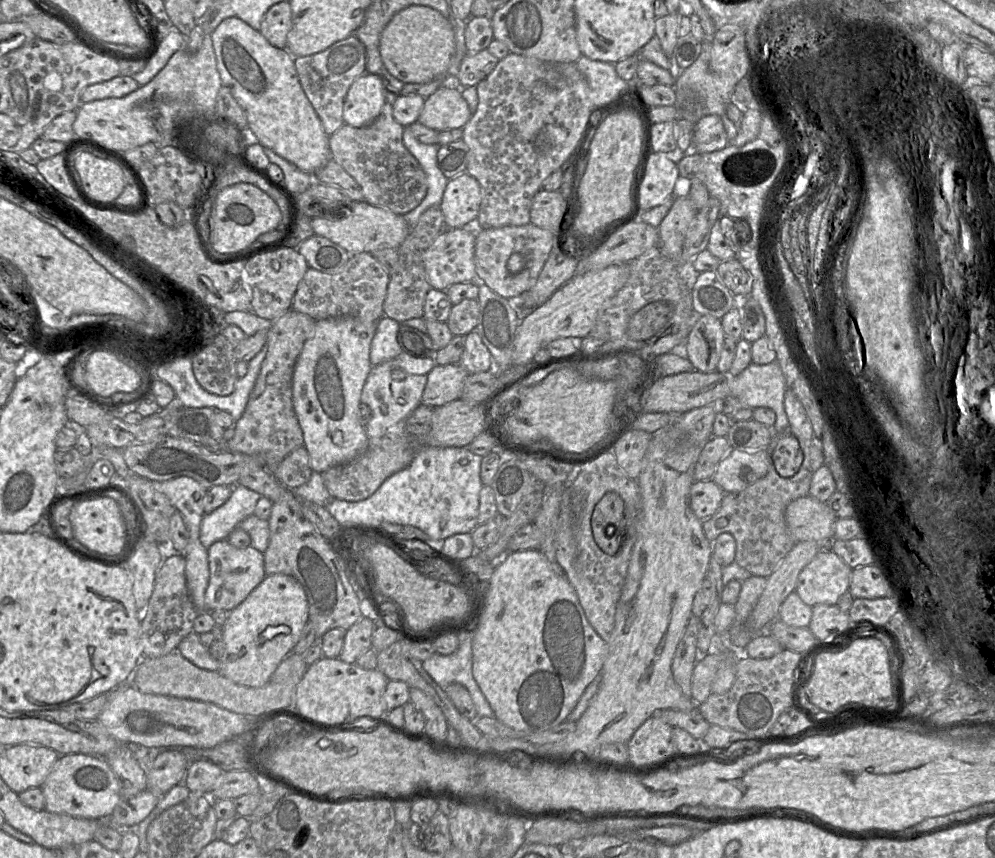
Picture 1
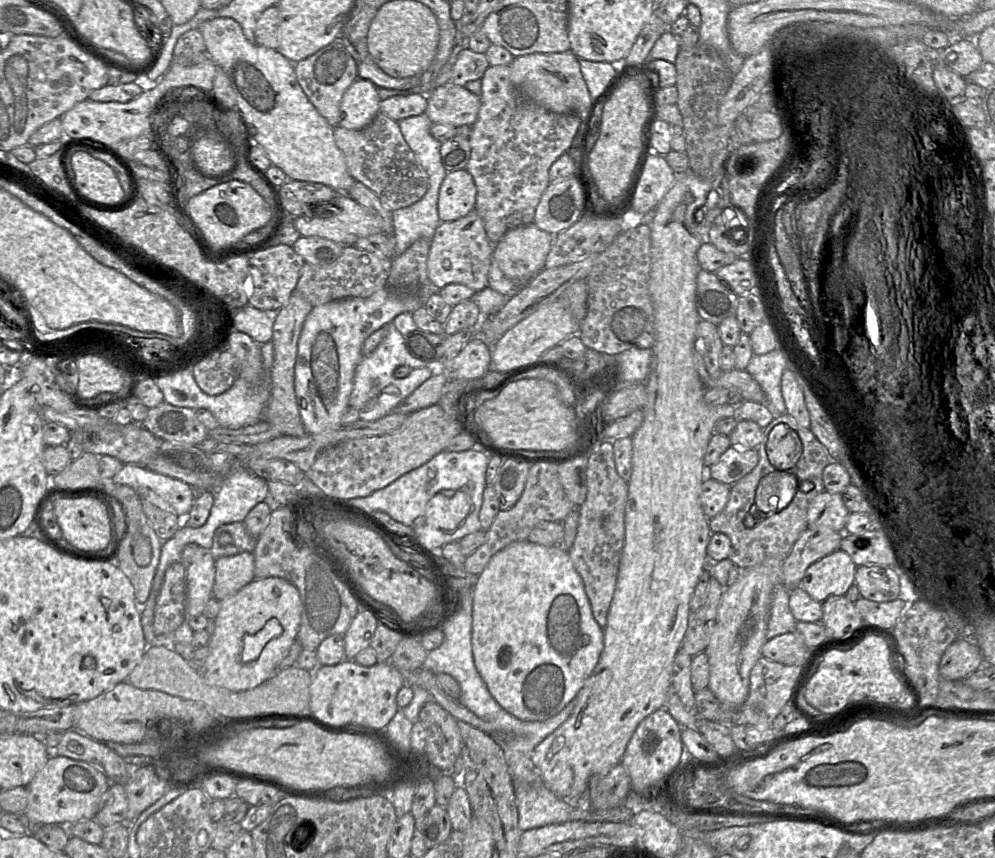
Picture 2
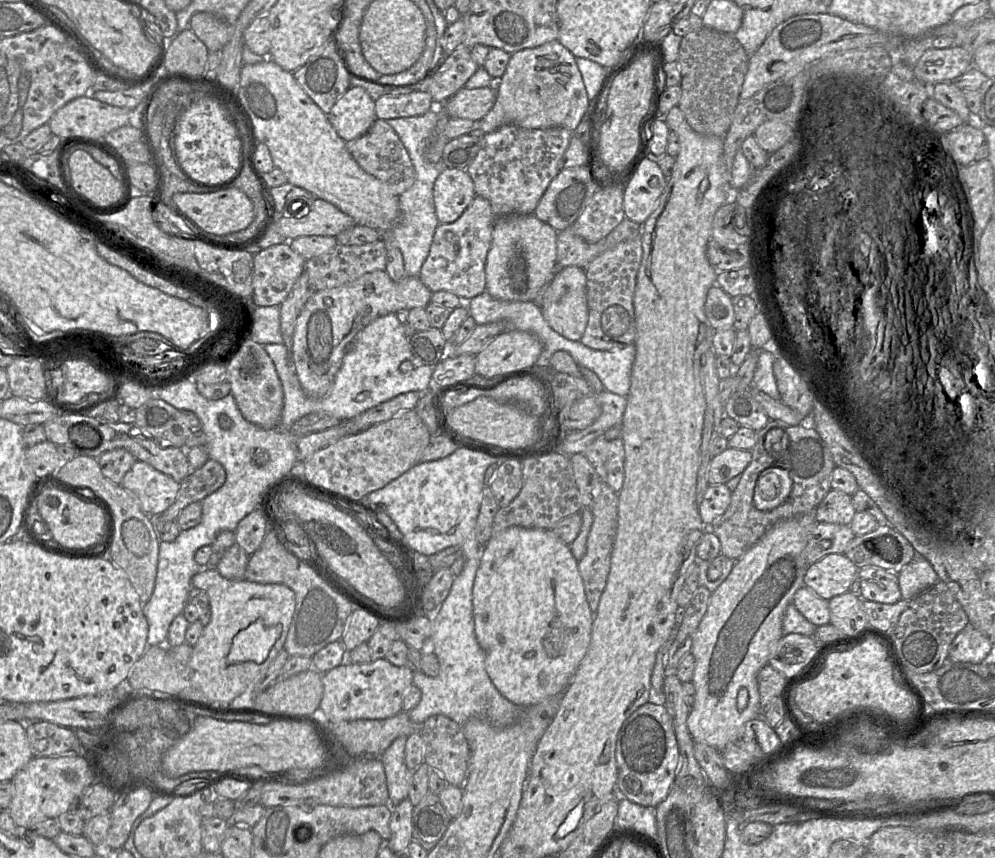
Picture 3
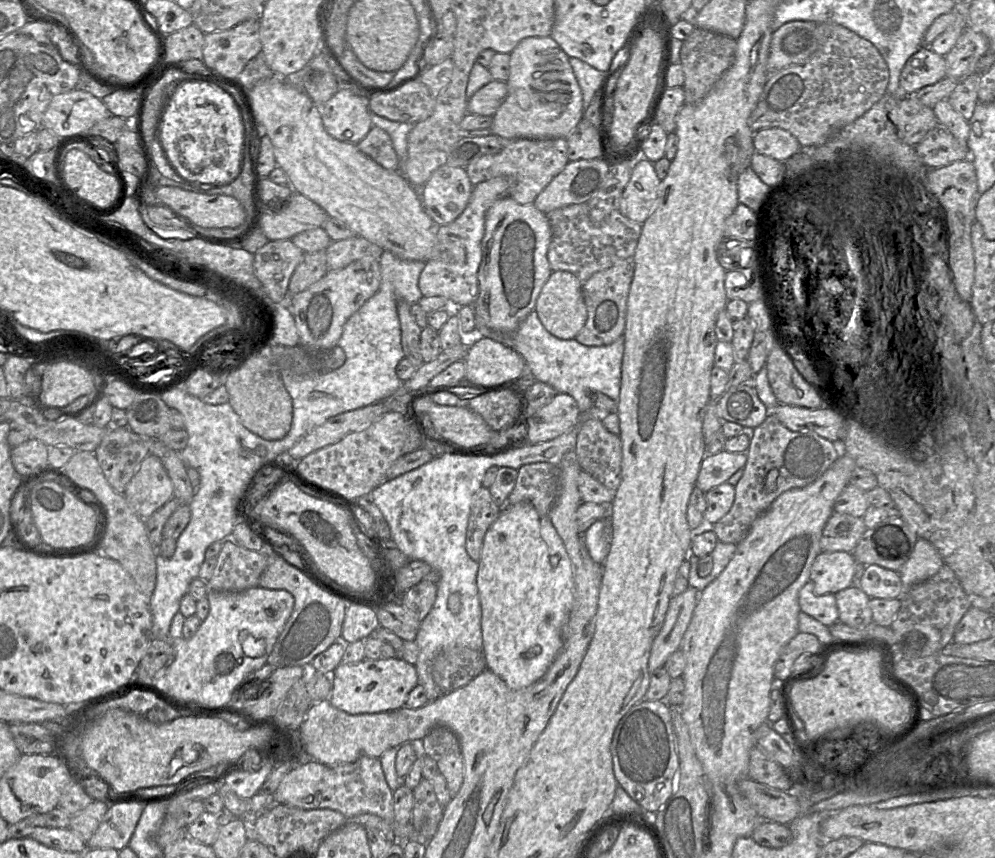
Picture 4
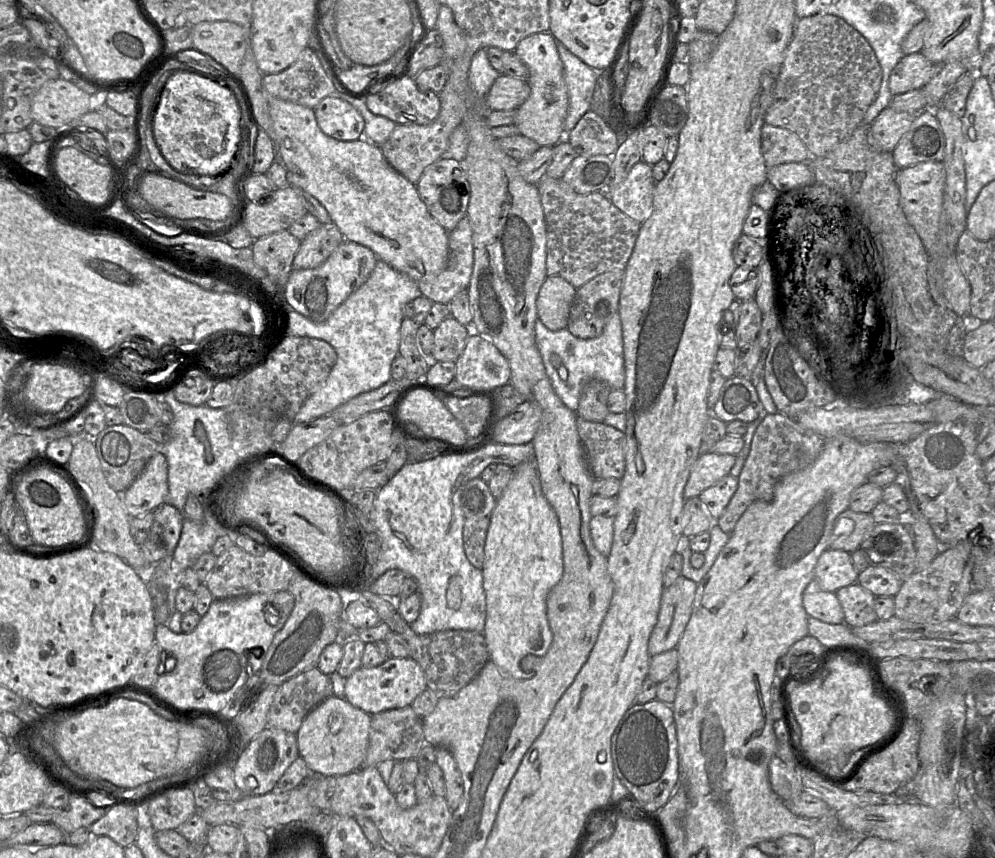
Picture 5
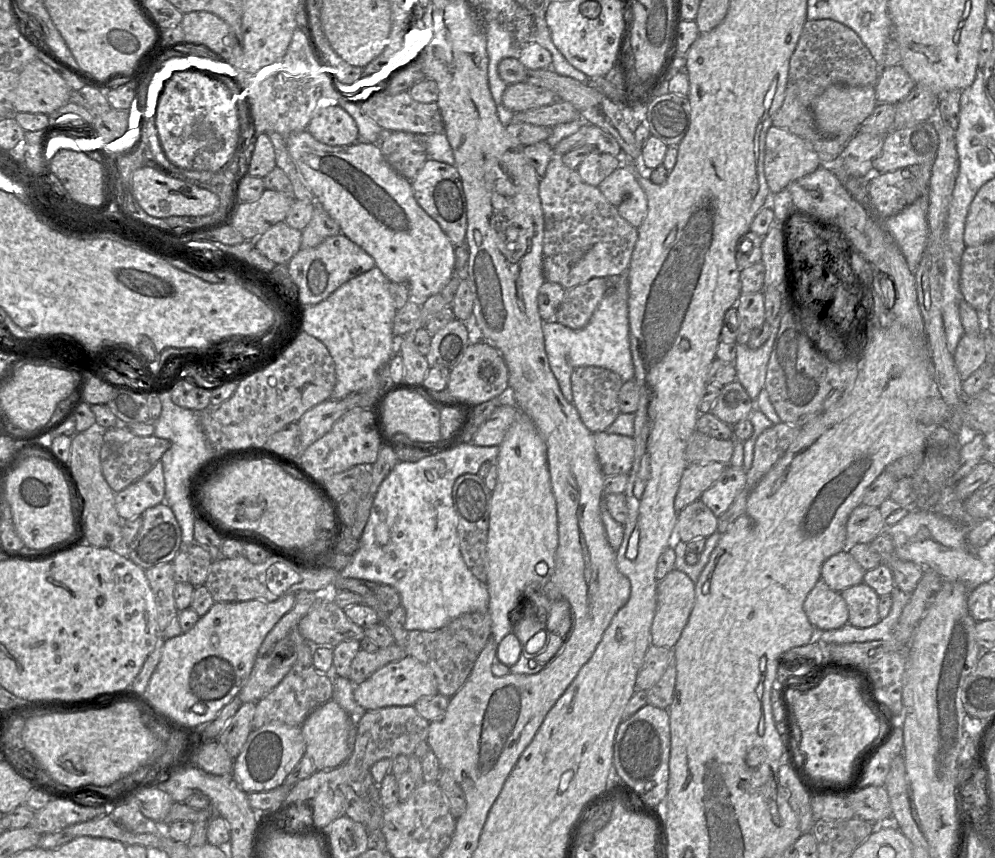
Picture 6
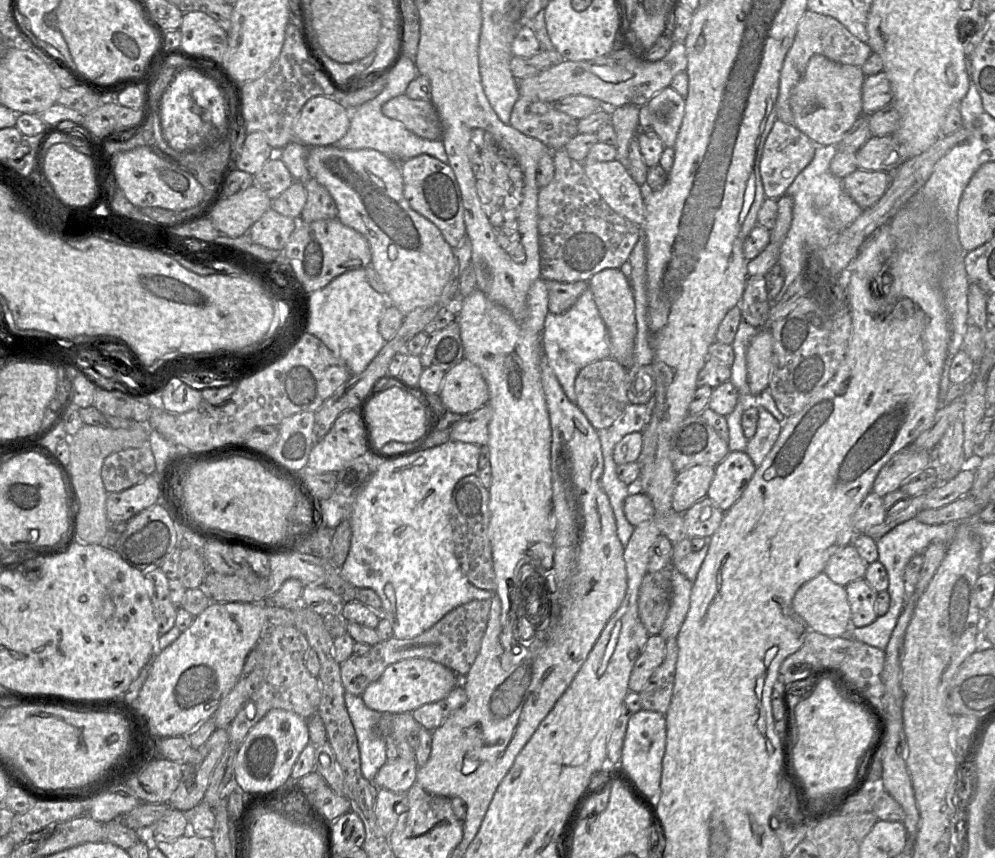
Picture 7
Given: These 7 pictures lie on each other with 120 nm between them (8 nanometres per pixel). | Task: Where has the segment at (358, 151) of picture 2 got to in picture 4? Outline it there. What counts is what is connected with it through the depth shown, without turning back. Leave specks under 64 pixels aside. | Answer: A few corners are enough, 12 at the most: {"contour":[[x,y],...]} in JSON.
{"contour":[[372,126],[356,146],[383,168],[399,171],[390,136]]}

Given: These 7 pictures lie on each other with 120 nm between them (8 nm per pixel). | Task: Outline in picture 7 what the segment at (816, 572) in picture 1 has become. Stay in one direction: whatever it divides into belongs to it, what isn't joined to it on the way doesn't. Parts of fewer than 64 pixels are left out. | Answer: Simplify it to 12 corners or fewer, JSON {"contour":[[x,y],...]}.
{"contour":[[854,545],[830,557],[824,573],[845,587],[868,565]]}

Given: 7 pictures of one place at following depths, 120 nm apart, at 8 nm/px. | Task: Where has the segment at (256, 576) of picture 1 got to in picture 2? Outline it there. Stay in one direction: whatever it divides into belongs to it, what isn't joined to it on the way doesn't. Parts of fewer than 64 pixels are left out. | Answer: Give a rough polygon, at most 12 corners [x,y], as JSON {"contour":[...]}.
{"contour":[[252,552],[215,560],[212,596],[221,602],[254,579]]}

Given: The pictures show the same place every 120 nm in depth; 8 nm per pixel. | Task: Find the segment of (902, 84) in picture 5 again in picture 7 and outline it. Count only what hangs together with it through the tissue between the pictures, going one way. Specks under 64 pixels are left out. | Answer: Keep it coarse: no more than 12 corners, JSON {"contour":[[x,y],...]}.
{"contour":[[885,72],[867,76],[862,85],[863,114],[892,103]]}

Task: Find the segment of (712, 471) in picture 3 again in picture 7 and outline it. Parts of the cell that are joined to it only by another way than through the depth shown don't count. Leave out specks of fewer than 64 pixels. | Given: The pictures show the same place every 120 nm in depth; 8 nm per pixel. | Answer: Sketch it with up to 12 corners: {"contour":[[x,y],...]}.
{"contour":[[715,467],[678,472],[672,510],[683,514],[707,496]]}

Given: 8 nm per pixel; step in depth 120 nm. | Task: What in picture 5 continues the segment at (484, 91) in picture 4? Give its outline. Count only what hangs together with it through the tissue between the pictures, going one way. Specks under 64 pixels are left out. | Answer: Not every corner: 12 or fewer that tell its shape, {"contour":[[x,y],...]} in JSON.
{"contour":[[499,75],[486,103],[516,110],[529,97],[527,80]]}

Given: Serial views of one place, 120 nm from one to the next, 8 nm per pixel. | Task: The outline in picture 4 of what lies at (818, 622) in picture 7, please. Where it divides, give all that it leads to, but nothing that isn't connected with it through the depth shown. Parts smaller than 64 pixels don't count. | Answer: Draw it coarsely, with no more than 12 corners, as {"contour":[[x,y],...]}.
{"contour":[[808,581],[798,593],[800,611],[825,626],[838,621],[834,594],[817,595]]}

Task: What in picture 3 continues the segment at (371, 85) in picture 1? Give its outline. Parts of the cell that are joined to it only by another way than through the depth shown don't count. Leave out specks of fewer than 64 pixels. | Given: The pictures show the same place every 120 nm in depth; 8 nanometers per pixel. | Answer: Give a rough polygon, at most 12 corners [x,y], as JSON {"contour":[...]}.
{"contour":[[350,87],[327,117],[348,142],[377,119],[375,101]]}

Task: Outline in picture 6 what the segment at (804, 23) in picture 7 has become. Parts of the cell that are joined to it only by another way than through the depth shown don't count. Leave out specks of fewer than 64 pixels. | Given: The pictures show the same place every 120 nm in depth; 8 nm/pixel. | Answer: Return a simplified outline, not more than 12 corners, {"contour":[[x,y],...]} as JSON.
{"contour":[[806,19],[772,126],[809,141],[820,165],[848,140],[819,131],[832,85],[874,85],[876,61],[851,28]]}

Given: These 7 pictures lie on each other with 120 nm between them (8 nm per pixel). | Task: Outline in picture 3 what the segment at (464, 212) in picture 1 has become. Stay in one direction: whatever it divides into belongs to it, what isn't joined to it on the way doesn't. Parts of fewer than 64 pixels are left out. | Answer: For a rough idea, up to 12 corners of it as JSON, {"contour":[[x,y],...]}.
{"contour":[[444,169],[433,186],[439,223],[456,221],[474,197],[466,170]]}

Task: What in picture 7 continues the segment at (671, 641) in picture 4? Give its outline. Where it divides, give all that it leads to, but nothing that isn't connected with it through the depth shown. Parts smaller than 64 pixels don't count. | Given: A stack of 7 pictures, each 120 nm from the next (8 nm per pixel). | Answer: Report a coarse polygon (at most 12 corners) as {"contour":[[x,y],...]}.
{"contour":[[671,565],[670,608],[660,635],[676,638],[692,584]]}

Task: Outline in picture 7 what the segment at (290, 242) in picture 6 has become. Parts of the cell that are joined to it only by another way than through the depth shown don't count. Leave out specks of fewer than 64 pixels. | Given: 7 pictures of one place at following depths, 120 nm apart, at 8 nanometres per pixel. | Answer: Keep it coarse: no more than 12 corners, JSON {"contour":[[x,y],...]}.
{"contour":[[268,209],[248,230],[253,242],[283,250],[296,221]]}

